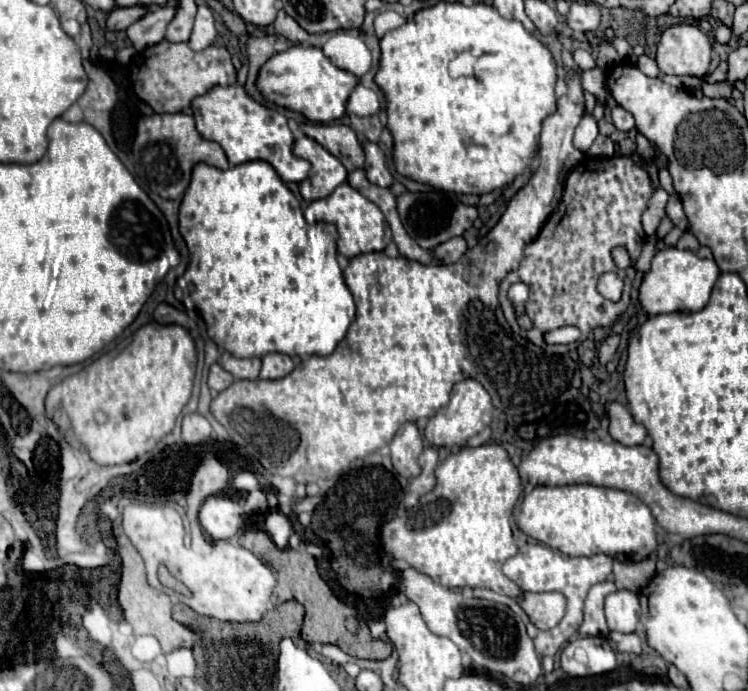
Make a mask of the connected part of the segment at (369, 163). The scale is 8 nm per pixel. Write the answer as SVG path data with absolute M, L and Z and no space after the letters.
M365 142L363 144L363 152L365 152L363 170L367 174L367 180L377 184L377 186L391 186L393 176L391 176L391 172L385 166L383 150L377 144L373 144L373 142Z

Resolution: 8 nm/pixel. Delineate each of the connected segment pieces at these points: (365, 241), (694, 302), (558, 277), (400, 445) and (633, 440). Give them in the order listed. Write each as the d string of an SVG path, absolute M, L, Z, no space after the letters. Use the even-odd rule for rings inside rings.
M347 182L337 186L327 198L311 202L304 211L304 217L309 224L319 221L335 224L337 232L339 232L337 250L339 250L339 254L343 254L347 258L353 258L353 256L365 254L365 252L384 251L387 244L392 241L392 232L390 232L381 210L371 200L367 200L359 190L351 188Z
M665 248L655 254L651 270L643 276L643 284L639 288L639 300L641 306L651 316L667 312L699 312L707 306L717 278L719 278L719 266L715 264L715 260L699 258L691 250Z
M611 156L611 158L585 158L567 178L565 184L565 192L563 192L563 200L559 204L559 208L549 216L549 220L545 222L543 230L539 232L539 236L525 248L523 252L523 260L521 266L513 272L507 274L507 278L501 282L499 288L499 300L501 300L501 308L503 314L507 318L507 322L511 324L511 328L519 334L523 334L525 338L529 338L533 344L545 344L543 336L549 330L555 330L559 326L579 326L581 332L589 332L597 326L597 322L601 324L611 324L615 322L627 308L629 304L629 292L631 292L631 284L635 278L635 270L627 268L627 270L619 270L613 262L611 252L619 246L623 246L631 260L635 262L637 256L641 254L641 248L645 244L645 232L641 226L641 216L651 200L655 192L651 174L647 172L647 168L641 162L635 162L629 156ZM601 272L619 272L623 276L625 282L625 290L619 302L611 302L603 296L599 296L595 284ZM511 278L519 278L521 282L525 282L529 286L529 298L525 304L525 312L533 322L533 330L525 332L521 330L521 326L517 324L517 310L513 308L513 304L507 298L507 290L511 286Z
M413 422L403 424L403 428L399 428L399 432L395 434L389 446L391 446L391 460L395 470L405 478L415 478L421 472L417 460L419 454L423 452L423 440L417 426Z
M613 402L609 406L609 434L621 442L623 446L639 446L645 442L647 438L647 430L645 426L637 424L629 412L627 406L619 404L619 402Z

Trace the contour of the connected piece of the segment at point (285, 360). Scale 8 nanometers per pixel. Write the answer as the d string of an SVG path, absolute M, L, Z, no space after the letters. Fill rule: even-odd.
M267 354L263 356L263 366L261 366L261 374L259 378L263 380L277 380L287 376L293 370L293 360L289 356L283 354Z

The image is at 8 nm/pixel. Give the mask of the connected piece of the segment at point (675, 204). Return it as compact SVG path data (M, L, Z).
M671 196L669 198L665 212L667 212L667 216L673 220L673 224L677 228L681 228L681 230L687 230L689 228L689 220L687 220L687 216L683 212L683 206L681 206L681 200L677 196Z

